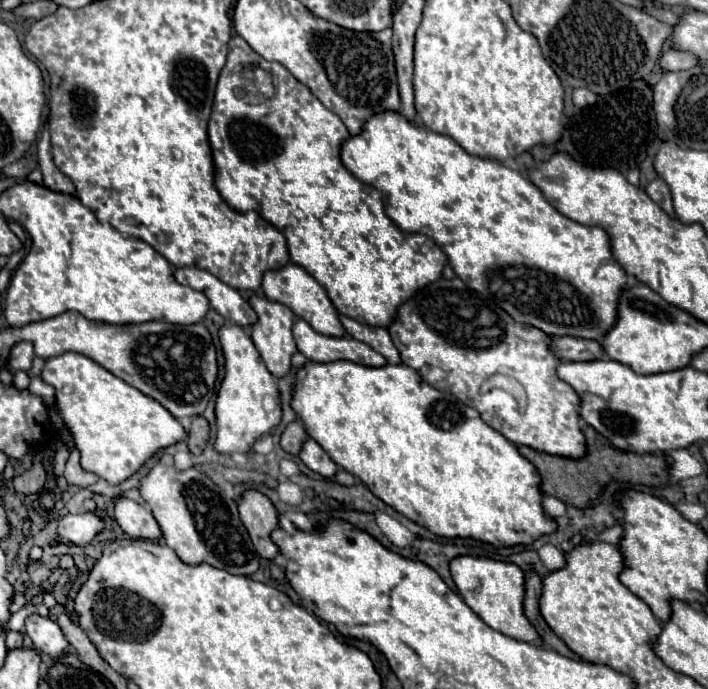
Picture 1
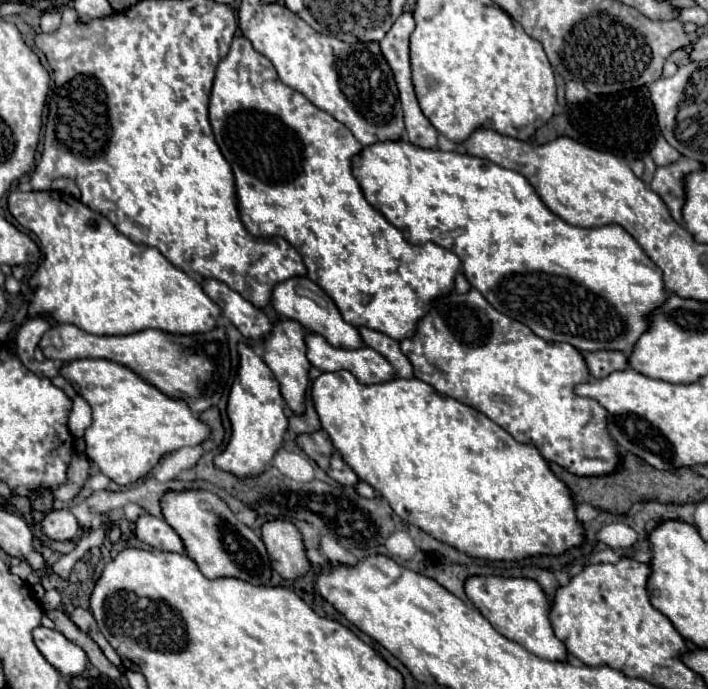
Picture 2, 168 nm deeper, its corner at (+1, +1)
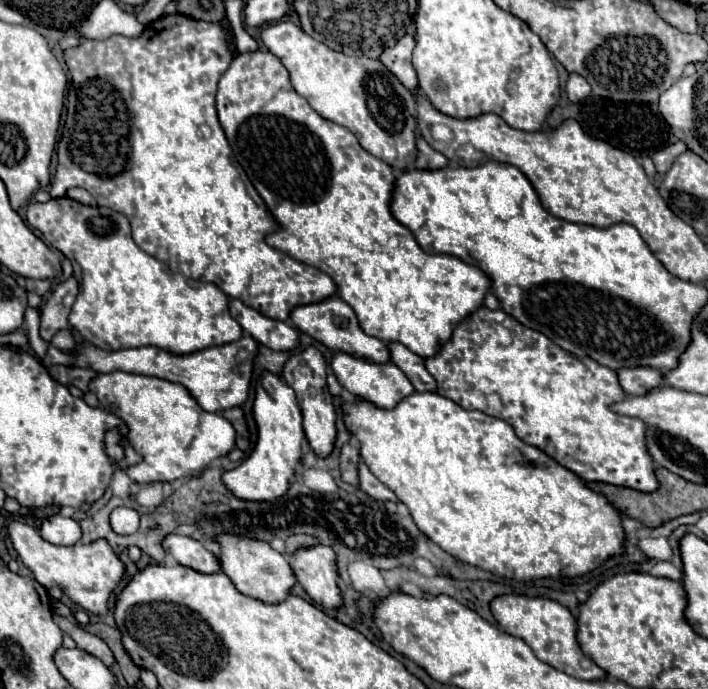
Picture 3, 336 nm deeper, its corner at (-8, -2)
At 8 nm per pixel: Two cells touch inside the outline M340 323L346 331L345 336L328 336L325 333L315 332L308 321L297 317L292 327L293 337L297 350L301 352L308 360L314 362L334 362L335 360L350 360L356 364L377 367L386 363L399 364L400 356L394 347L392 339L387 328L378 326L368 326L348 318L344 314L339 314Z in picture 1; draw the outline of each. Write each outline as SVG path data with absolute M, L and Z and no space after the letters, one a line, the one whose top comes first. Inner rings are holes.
M339 314L339 319L347 336L355 337L355 340L361 340L364 344L371 345L376 352L386 358L387 363L401 363L399 353L394 347L387 328L368 326L368 324L362 324L353 318L348 318L344 314Z
M297 317L292 327L297 350L314 362L334 362L350 360L356 364L377 367L387 363L386 358L376 352L371 345L364 344L350 336L328 336L315 332L308 321Z

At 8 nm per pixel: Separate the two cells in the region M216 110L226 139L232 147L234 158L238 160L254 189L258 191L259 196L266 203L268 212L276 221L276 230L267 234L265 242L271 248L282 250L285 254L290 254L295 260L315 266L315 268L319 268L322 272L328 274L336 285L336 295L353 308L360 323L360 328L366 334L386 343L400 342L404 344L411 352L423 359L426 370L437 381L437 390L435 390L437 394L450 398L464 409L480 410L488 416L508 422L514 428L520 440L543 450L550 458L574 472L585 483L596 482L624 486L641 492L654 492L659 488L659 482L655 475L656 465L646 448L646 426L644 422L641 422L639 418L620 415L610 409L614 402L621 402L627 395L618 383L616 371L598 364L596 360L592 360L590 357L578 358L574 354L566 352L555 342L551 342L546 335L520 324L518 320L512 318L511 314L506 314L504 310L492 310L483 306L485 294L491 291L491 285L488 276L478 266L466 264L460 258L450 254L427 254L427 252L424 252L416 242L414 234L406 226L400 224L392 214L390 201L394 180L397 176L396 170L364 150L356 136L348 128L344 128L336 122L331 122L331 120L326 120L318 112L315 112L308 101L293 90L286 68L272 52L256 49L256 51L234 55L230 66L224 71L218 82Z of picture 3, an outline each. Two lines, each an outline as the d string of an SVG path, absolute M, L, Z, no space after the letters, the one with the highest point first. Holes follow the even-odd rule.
M256 49L256 51L236 53L234 55L230 66L224 71L218 82L216 110L226 139L232 147L234 158L238 160L250 182L252 182L254 189L258 191L259 196L266 203L268 212L276 221L276 230L267 234L265 242L271 248L282 250L285 254L290 254L295 260L315 266L315 268L319 268L322 272L328 274L336 285L336 295L353 308L360 323L360 328L366 334L386 343L400 342L411 352L421 356L422 359L428 358L440 351L440 347L450 339L454 327L460 320L483 305L485 294L491 291L488 276L478 266L466 264L466 262L456 258L456 256L450 254L427 254L427 252L422 250L422 247L416 242L414 234L394 218L390 208L392 189L397 176L396 170L364 150L356 136L348 128L344 128L344 126L340 126L336 122L331 122L331 120L326 120L318 112L315 112L308 104L308 101L293 90L286 68L272 52Z
M478 307L458 322L440 351L423 361L428 373L437 381L437 394L450 398L464 409L480 410L508 422L520 440L543 450L585 483L624 486L641 492L654 492L659 488L656 465L646 448L644 422L610 409L614 402L621 402L627 395L618 383L616 371L590 357L578 358L566 352L546 335L520 324L504 310Z

